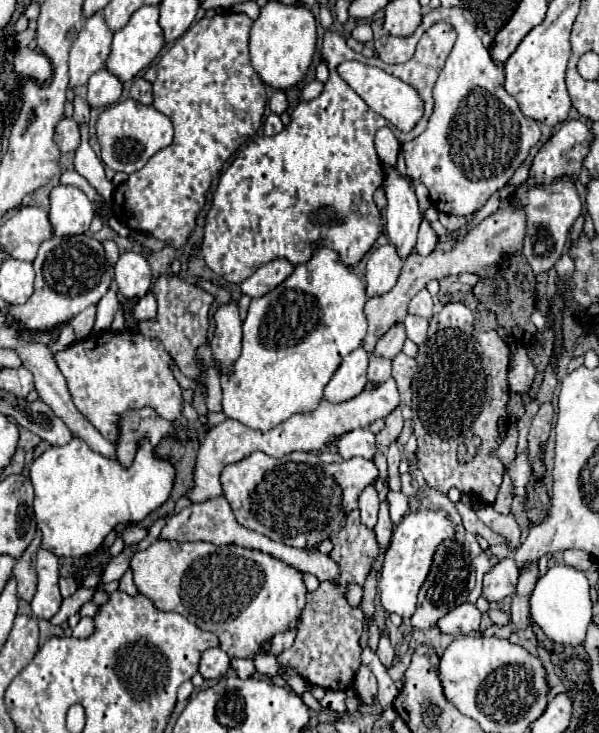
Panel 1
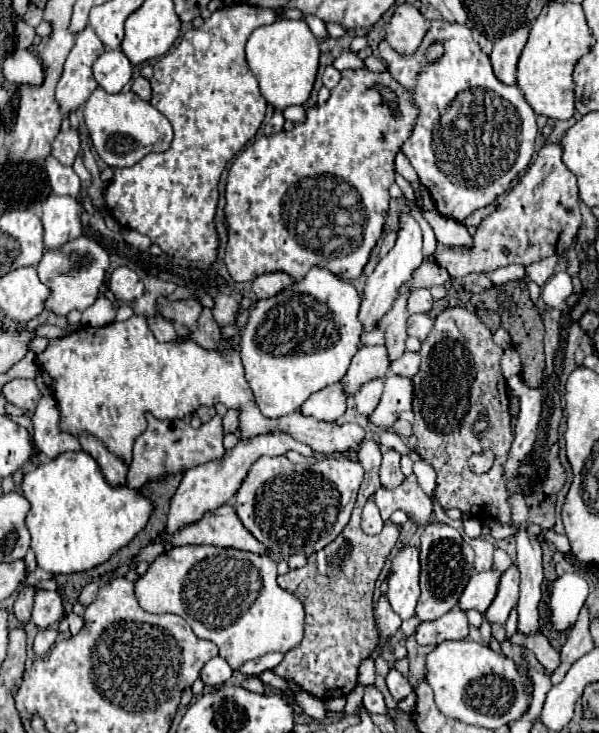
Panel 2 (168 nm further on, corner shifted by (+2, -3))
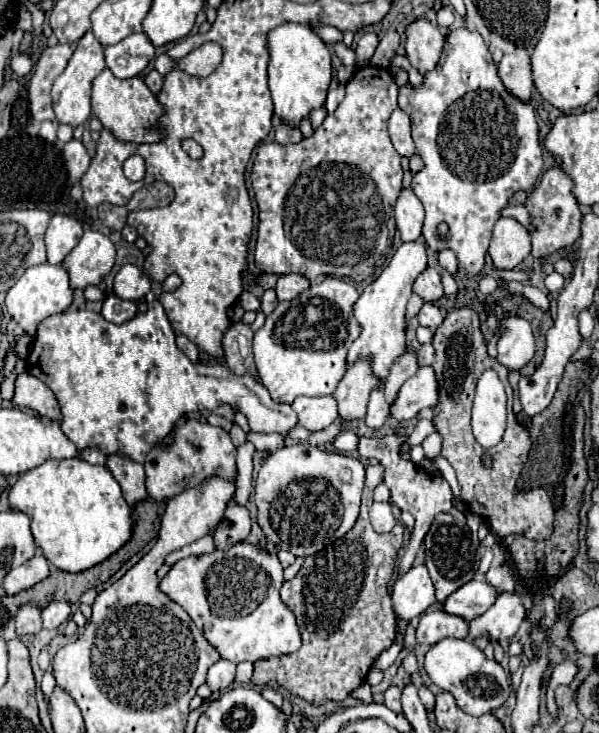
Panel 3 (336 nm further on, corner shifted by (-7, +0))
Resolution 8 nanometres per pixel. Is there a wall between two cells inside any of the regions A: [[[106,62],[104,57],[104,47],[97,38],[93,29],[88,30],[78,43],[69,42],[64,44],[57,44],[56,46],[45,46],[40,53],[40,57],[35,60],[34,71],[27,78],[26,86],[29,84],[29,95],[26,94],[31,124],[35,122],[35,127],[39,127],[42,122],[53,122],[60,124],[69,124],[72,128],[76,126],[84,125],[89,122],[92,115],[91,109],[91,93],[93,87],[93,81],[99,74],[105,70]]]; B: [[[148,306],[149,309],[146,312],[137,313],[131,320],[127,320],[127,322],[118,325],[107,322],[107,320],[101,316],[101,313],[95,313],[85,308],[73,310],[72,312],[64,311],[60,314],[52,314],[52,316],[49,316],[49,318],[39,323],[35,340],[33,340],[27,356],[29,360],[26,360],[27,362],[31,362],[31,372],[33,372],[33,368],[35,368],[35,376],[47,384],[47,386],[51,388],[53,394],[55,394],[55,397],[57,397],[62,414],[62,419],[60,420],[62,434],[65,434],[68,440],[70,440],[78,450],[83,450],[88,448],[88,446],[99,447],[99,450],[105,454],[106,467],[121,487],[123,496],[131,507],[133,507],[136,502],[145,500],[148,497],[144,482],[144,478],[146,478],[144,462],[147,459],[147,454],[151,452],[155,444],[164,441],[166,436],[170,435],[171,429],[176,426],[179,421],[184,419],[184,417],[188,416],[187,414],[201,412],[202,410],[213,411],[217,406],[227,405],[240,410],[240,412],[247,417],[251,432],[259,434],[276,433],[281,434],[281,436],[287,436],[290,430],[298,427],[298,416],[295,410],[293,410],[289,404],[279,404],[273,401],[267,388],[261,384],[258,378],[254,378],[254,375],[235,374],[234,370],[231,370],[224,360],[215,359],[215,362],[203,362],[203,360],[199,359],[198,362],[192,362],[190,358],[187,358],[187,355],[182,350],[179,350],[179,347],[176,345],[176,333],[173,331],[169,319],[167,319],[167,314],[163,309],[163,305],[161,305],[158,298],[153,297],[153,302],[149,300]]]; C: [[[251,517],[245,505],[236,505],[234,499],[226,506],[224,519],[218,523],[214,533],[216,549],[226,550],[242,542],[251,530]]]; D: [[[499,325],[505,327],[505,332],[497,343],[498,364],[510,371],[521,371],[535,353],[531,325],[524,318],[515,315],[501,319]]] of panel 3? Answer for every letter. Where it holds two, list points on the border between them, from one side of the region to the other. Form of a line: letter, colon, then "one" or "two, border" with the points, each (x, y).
A: two, border (77, 43), (64, 70), (51, 86), (52, 109), (56, 122)
B: two, border (105, 456), (108, 453), (120, 453), (143, 464)
C: one
D: one

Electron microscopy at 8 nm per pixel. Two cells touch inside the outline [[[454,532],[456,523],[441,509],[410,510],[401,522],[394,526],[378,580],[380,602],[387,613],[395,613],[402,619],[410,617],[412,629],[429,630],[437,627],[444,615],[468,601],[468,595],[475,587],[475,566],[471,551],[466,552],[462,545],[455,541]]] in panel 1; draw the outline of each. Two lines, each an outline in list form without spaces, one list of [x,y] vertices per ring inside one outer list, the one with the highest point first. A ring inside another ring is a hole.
[[[441,509],[410,510],[394,526],[390,545],[385,553],[383,570],[379,575],[380,602],[387,613],[400,615],[402,619],[413,616],[416,610],[418,591],[431,570],[438,547],[444,541],[455,540],[456,523]]]
[[[455,540],[444,541],[434,555],[431,570],[420,591],[418,591],[416,610],[410,618],[410,628],[429,630],[437,627],[444,615],[468,601],[470,591],[475,587],[475,566],[471,551],[466,552]]]

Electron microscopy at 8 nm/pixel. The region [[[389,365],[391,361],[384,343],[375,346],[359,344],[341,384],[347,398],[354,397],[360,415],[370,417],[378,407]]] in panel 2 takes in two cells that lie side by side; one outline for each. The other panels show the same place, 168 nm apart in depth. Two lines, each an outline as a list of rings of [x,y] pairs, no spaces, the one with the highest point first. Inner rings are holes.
[[[384,343],[375,346],[359,344],[358,351],[352,357],[349,369],[341,380],[344,394],[349,398],[368,381],[384,379],[389,373],[389,365],[391,361]]]
[[[372,379],[362,385],[362,388],[353,395],[356,409],[360,415],[370,417],[374,413],[374,409],[378,407],[378,402],[382,397],[384,385],[383,379]]]

